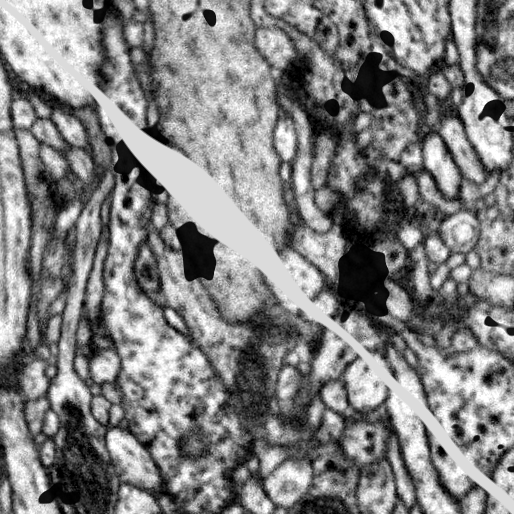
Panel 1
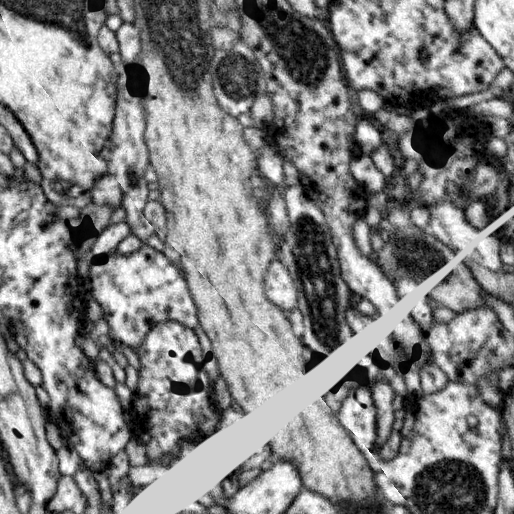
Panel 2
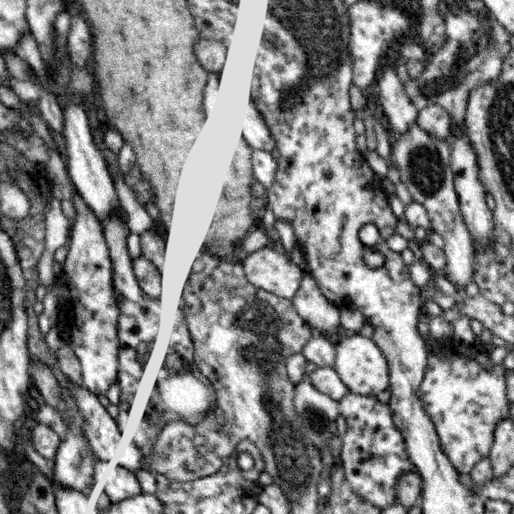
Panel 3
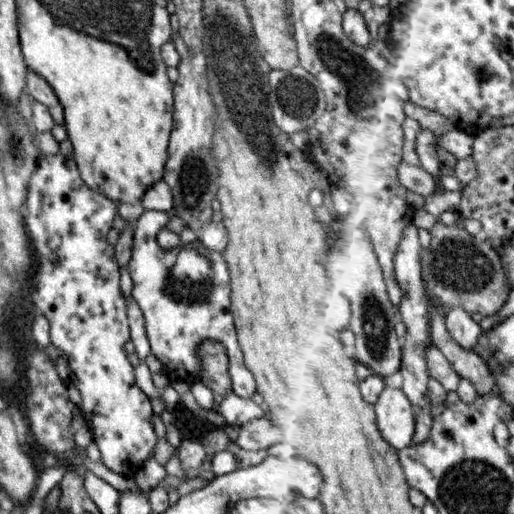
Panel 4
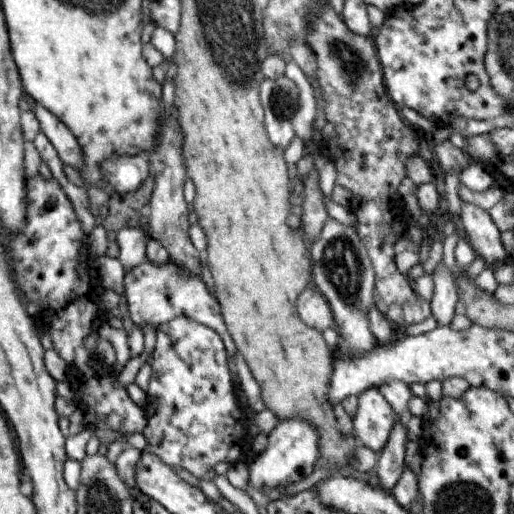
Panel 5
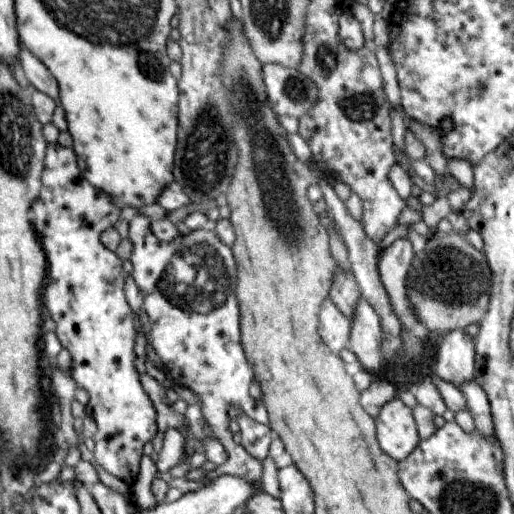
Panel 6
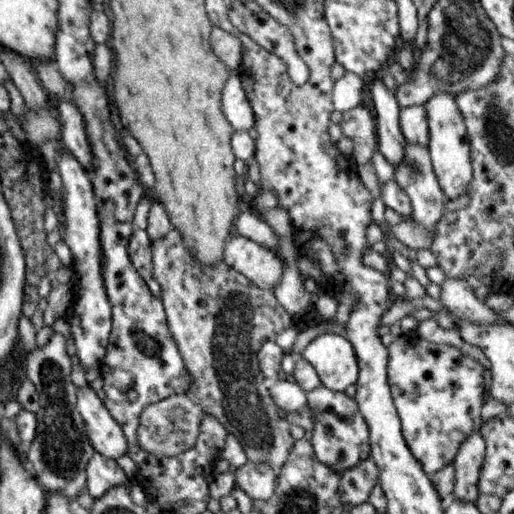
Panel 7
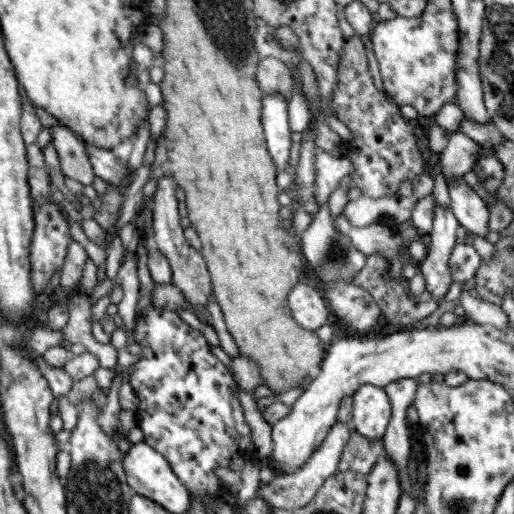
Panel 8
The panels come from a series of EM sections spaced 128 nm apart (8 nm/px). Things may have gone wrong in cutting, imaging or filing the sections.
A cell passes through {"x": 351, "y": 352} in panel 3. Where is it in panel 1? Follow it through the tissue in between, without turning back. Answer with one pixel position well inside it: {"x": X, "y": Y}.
{"x": 366, "y": 381}

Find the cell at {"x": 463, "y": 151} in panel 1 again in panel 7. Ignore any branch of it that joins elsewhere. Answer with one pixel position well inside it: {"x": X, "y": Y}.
{"x": 414, "y": 120}

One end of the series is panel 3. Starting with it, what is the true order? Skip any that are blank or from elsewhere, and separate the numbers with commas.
3, 7, 1, 8, 5, 2, 4, 6

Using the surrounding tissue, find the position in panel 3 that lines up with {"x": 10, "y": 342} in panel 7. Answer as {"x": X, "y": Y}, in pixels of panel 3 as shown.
{"x": 18, "y": 361}

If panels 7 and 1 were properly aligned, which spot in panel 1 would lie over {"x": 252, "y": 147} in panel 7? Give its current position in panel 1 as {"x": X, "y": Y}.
{"x": 289, "y": 146}

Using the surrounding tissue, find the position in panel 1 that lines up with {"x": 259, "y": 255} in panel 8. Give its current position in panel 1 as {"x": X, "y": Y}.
{"x": 267, "y": 225}

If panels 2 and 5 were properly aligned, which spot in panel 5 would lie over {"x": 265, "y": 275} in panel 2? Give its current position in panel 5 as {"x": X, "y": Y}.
{"x": 307, "y": 299}

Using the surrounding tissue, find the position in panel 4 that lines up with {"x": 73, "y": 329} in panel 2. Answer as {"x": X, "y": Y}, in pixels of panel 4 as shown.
{"x": 105, "y": 328}

